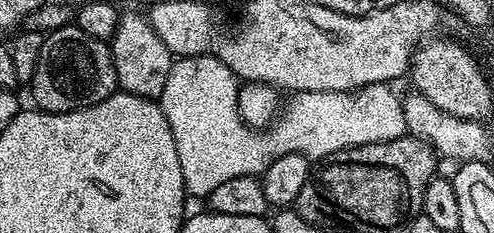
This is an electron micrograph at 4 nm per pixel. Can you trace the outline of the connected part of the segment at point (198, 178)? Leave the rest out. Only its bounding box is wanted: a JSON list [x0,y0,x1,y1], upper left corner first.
[161,56,408,197]

